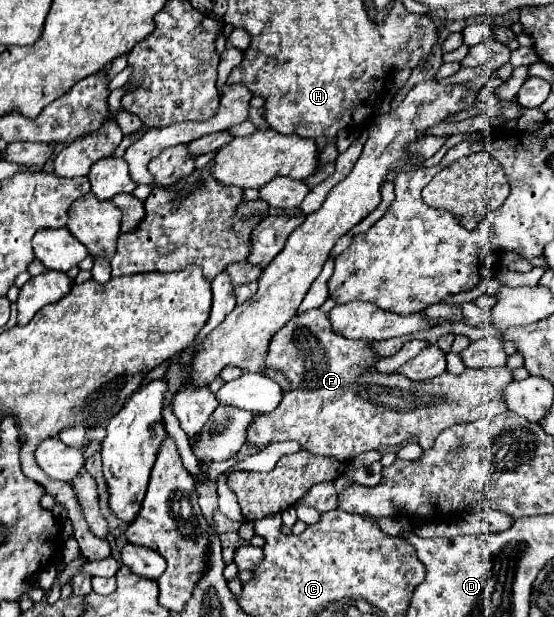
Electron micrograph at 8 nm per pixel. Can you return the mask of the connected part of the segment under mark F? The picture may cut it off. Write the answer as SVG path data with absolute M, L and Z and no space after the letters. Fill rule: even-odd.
M321 310L297 312L291 322L287 322L275 338L271 338L267 350L267 370L283 370L287 374L287 382L291 382L291 390L283 390L283 402L273 410L273 414L257 414L251 426L247 428L247 446L249 448L265 448L275 442L295 440L301 448L316 455L331 456L339 462L349 462L357 455L391 444L401 444L407 438L415 436L423 450L427 450L437 434L453 424L475 422L479 418L493 418L507 410L501 388L509 384L511 370L505 368L465 368L463 374L441 374L431 380L413 382L403 378L399 372L383 374L375 368L375 362L381 356L375 352L371 340L351 340L343 338L331 328L327 314ZM317 434L331 434L325 438L313 438Z

